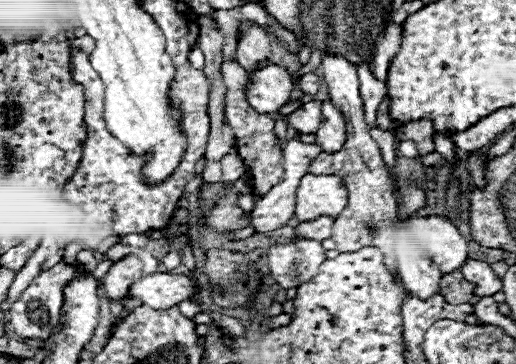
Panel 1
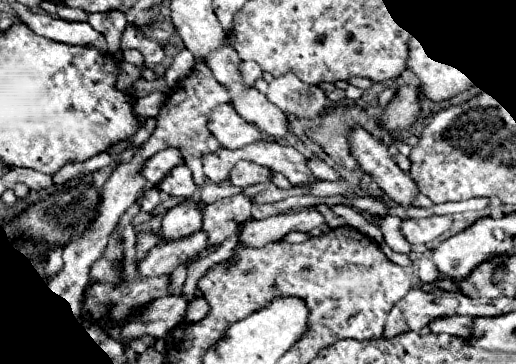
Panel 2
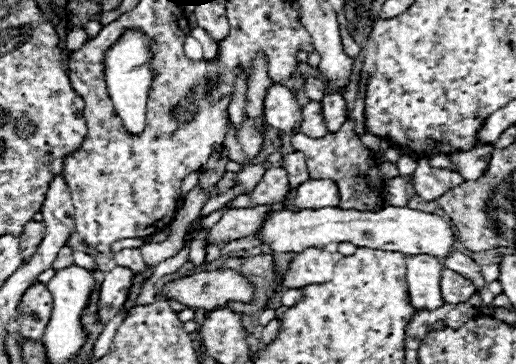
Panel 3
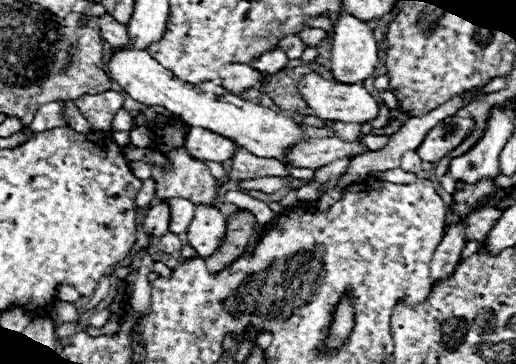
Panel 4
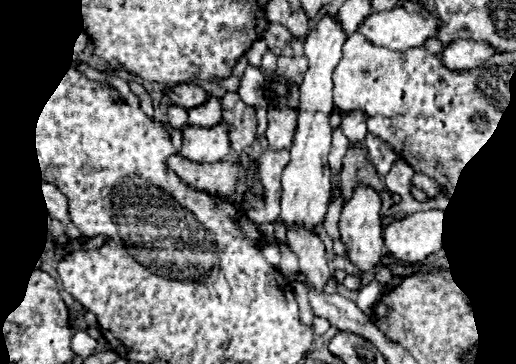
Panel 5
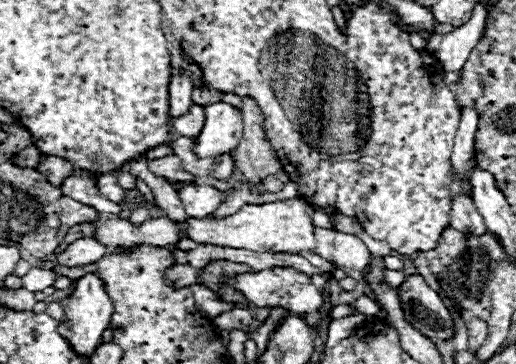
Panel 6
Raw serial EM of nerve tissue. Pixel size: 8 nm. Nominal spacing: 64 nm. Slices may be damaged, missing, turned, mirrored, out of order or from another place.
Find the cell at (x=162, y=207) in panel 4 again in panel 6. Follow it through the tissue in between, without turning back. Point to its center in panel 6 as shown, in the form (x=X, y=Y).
(x=179, y=88)

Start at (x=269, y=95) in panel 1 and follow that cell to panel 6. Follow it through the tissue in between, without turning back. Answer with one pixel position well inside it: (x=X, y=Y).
(x=222, y=132)

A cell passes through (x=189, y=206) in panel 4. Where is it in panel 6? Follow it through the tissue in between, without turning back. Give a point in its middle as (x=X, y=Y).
(x=189, y=125)

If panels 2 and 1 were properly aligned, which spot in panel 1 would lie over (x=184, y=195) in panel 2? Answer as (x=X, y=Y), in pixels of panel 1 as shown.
(x=294, y=116)

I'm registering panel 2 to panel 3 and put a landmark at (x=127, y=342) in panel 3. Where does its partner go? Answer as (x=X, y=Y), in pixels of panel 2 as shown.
(x=465, y=186)

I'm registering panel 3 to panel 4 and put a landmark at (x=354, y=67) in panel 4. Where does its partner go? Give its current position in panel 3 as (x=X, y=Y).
(x=217, y=326)

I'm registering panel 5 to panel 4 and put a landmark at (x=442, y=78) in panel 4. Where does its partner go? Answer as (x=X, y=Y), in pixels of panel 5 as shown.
(x=411, y=328)

